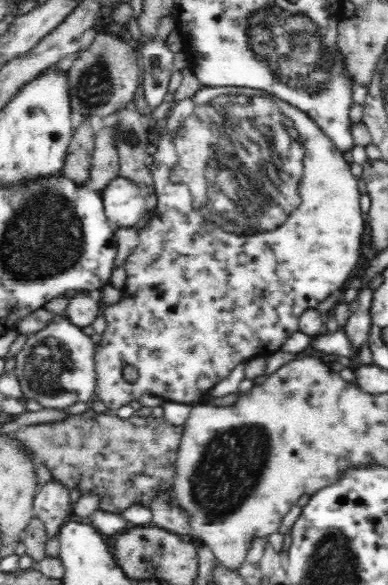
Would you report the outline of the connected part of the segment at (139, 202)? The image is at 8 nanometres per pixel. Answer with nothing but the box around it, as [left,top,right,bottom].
[101,176,149,227]

